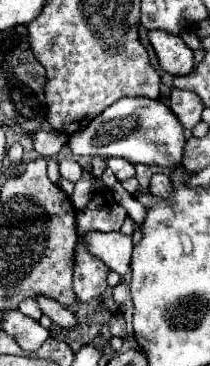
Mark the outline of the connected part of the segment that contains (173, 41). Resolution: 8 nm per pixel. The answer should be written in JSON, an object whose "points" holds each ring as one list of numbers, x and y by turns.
{"points":[[150,30,148,40,158,54,160,66,168,74,172,74,172,76,188,74,194,68,192,50,182,42,180,36,170,34,170,32,162,32,162,30]]}

